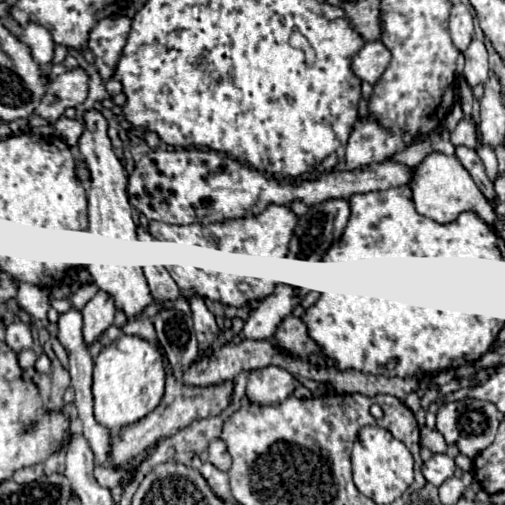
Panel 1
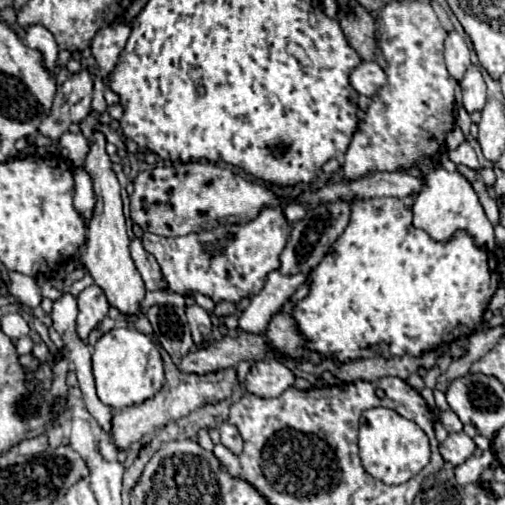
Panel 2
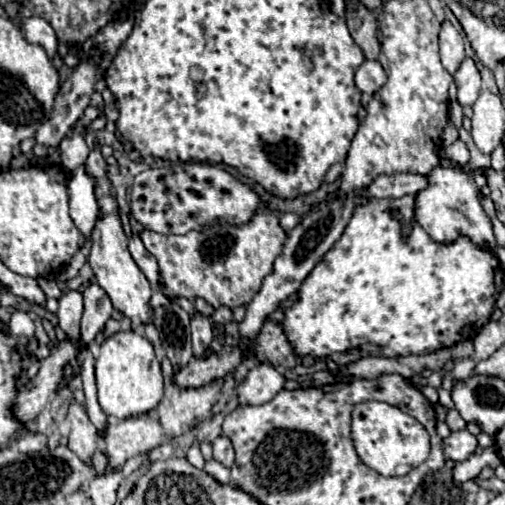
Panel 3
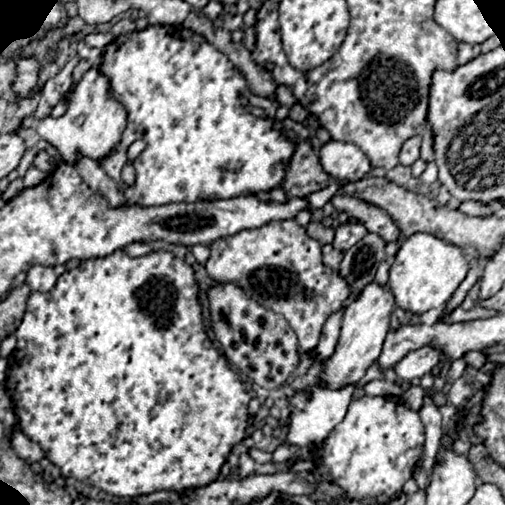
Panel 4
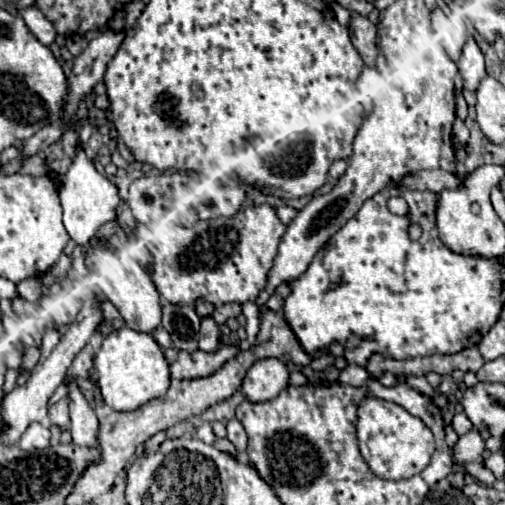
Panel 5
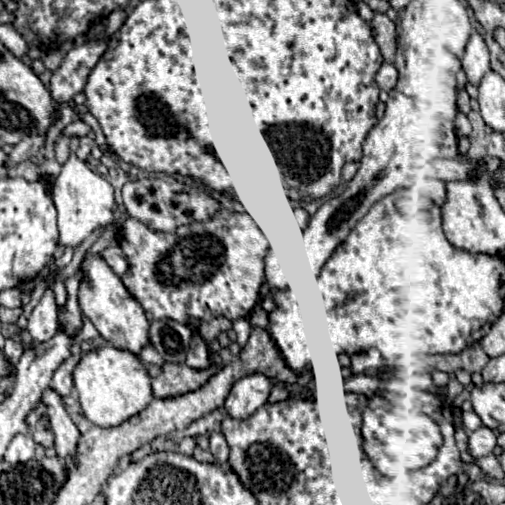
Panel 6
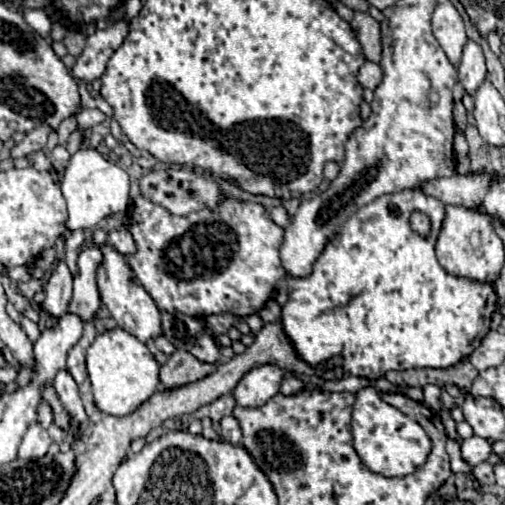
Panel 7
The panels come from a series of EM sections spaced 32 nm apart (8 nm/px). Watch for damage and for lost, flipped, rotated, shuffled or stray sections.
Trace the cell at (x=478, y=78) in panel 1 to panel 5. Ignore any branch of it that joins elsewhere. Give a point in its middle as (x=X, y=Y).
(x=472, y=67)

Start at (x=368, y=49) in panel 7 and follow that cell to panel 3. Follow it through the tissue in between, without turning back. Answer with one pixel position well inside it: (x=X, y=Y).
(x=364, y=29)

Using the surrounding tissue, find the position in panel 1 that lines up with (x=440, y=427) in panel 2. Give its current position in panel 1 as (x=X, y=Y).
(x=428, y=449)

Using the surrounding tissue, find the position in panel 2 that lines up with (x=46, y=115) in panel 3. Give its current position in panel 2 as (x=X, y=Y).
(x=48, y=113)

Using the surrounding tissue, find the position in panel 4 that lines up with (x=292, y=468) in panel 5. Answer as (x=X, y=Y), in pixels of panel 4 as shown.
(x=396, y=88)

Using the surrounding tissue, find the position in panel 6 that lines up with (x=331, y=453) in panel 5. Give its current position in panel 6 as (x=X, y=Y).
(x=309, y=462)

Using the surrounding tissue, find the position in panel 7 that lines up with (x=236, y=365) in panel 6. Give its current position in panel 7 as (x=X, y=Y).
(x=247, y=355)

